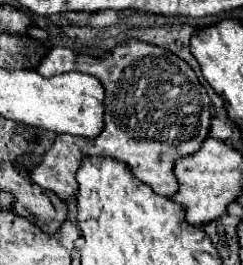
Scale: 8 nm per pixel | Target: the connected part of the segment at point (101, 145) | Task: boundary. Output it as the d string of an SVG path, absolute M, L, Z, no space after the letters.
M131 40L115 46L106 52L104 59L87 56L87 54L76 54L69 48L51 48L49 54L43 58L41 68L37 68L43 76L55 76L59 72L83 72L91 74L101 80L105 86L105 128L97 138L77 138L77 136L57 136L51 150L45 152L39 166L33 166L29 170L29 178L39 184L45 190L55 192L61 200L73 198L77 192L77 180L75 172L79 170L83 156L111 156L115 160L127 162L131 172L147 182L157 194L161 196L173 196L177 192L177 178L173 176L175 160L195 154L203 140L209 136L211 128L211 100L207 96L207 90L199 82L197 74L191 70L191 66L185 60L179 60L177 54L163 50L155 44L147 44L141 40Z

